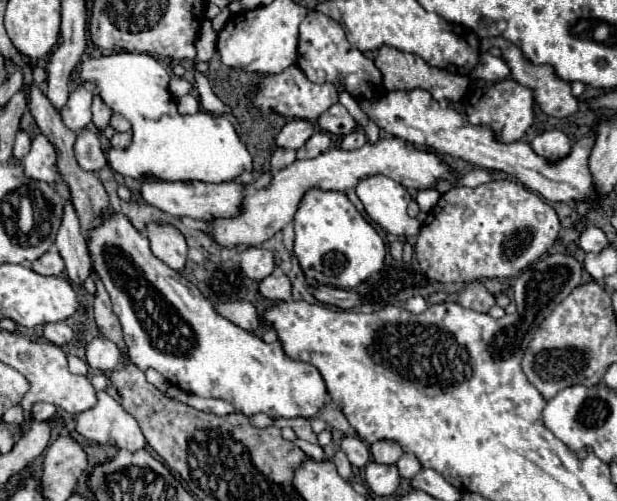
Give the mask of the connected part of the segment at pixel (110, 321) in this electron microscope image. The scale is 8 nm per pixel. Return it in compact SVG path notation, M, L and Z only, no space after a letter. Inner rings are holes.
M93 272L93 278L95 278L95 284L97 284L97 296L95 296L95 322L97 322L97 326L99 326L99 330L103 332L105 338L113 340L119 348L125 348L123 334L121 334L121 324L119 324L119 318L115 316L115 312L113 312L113 308L111 308L109 294L105 292L103 284L97 280L95 272Z

